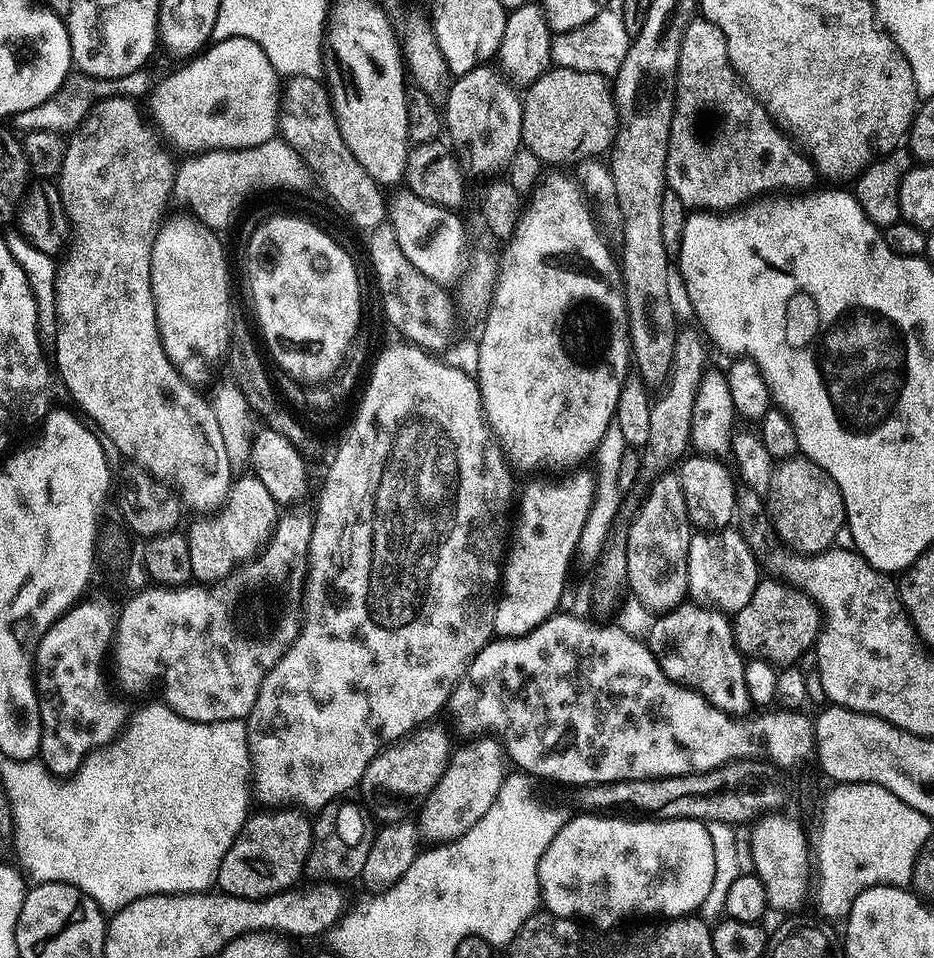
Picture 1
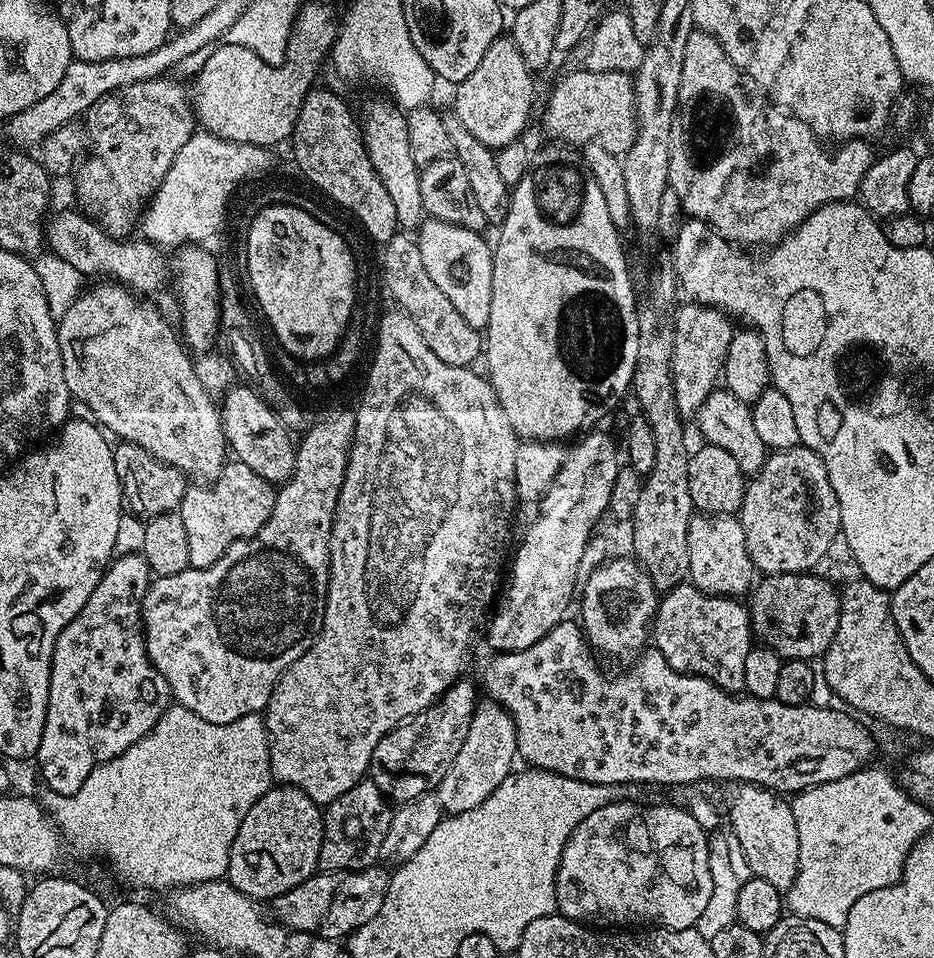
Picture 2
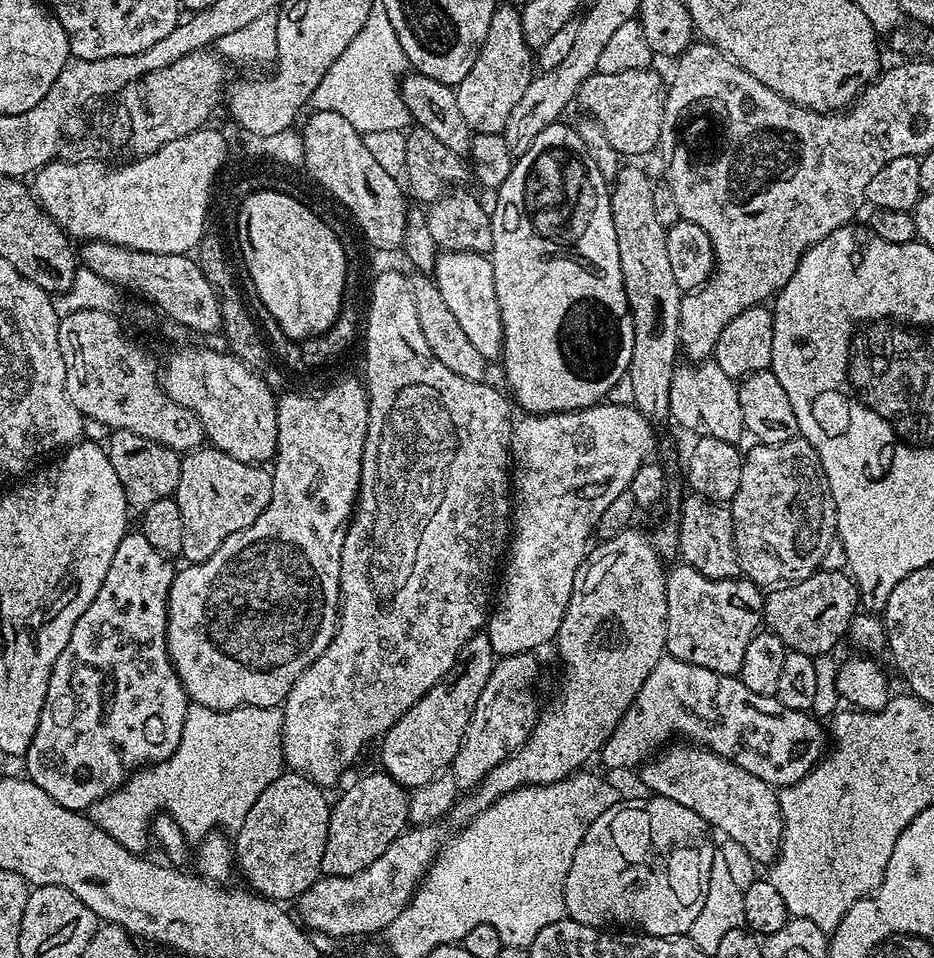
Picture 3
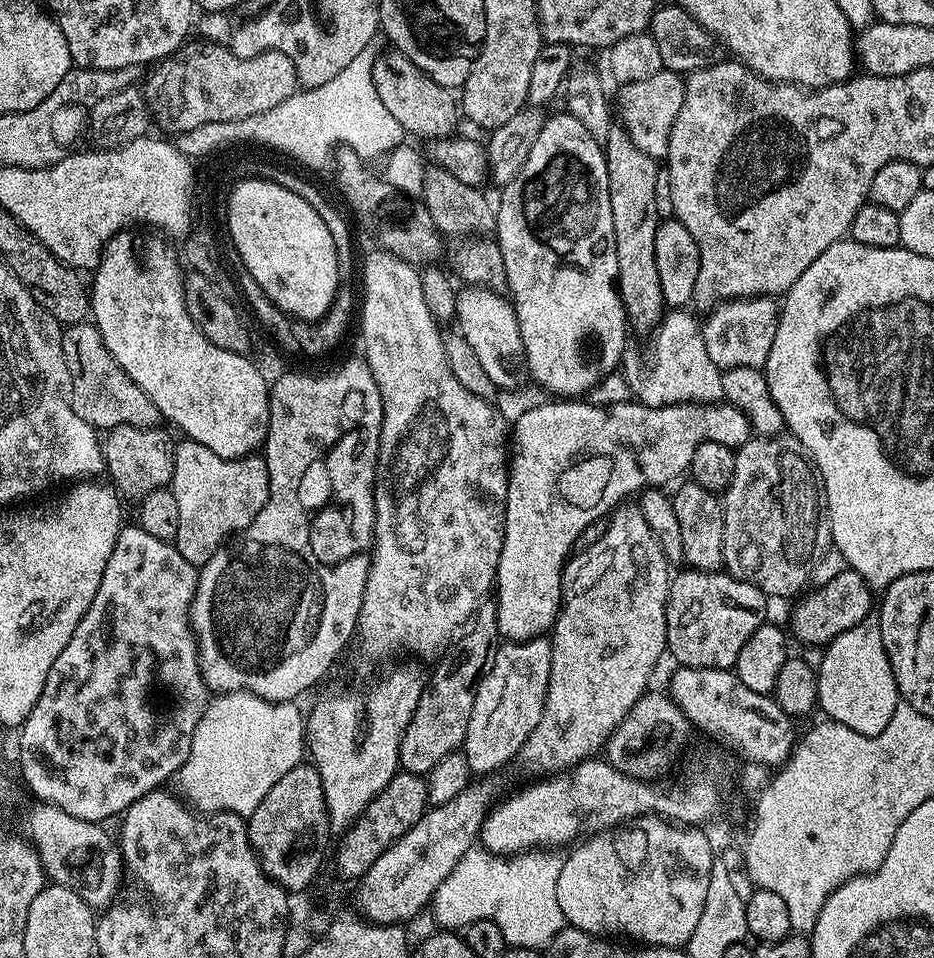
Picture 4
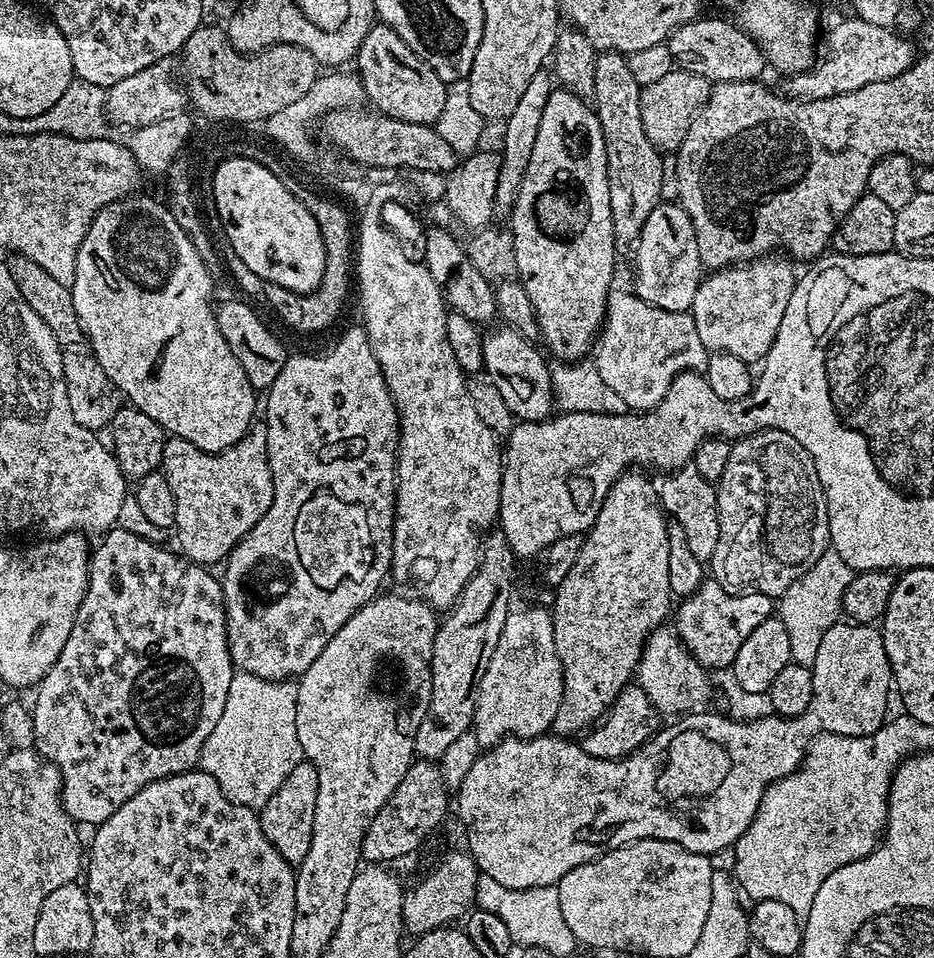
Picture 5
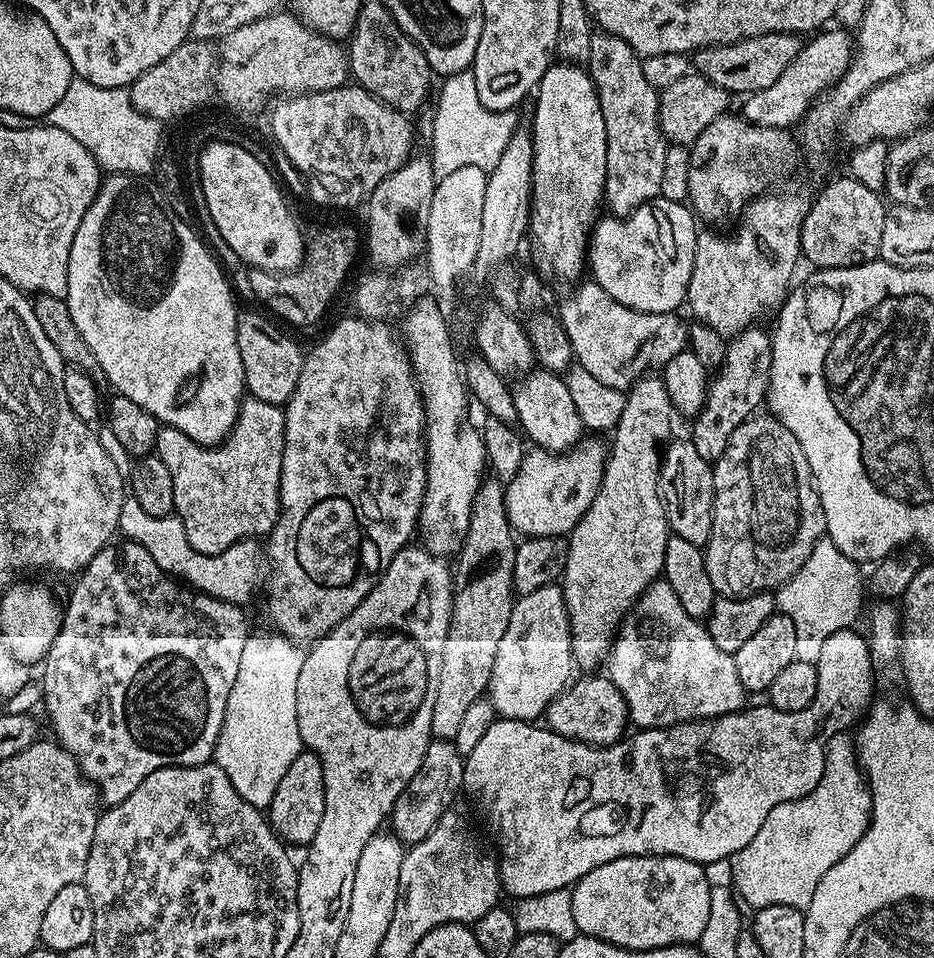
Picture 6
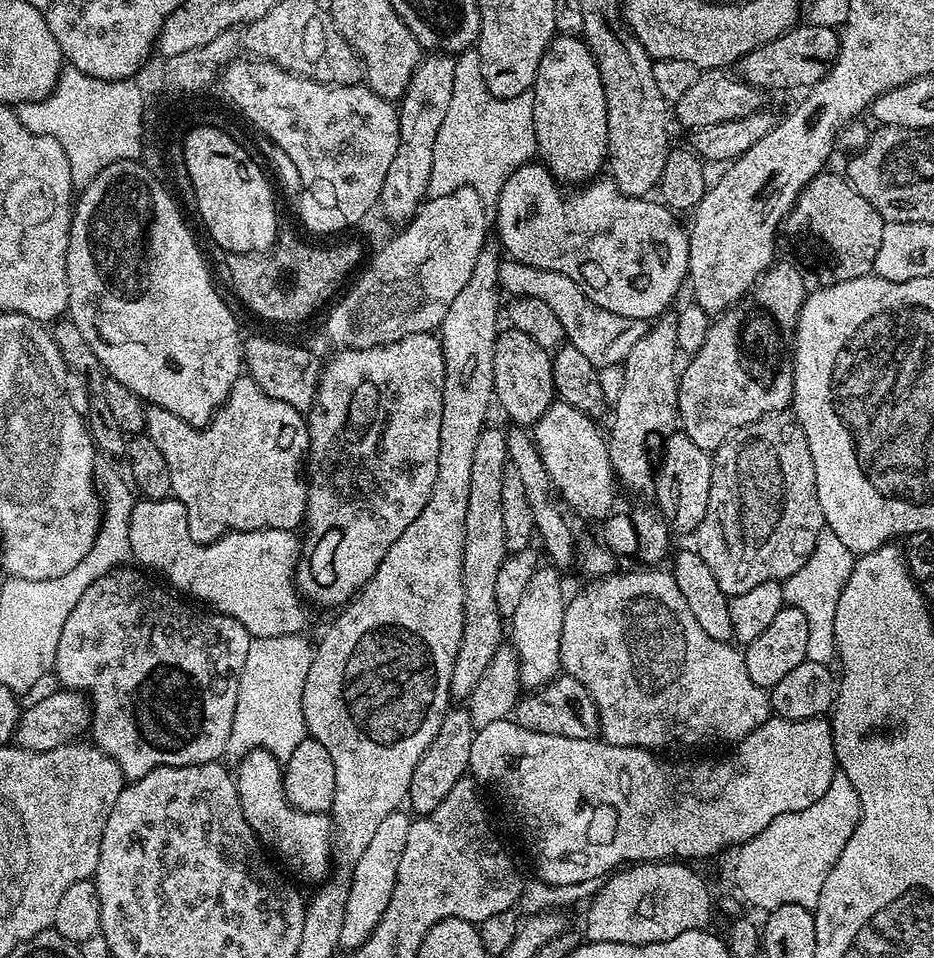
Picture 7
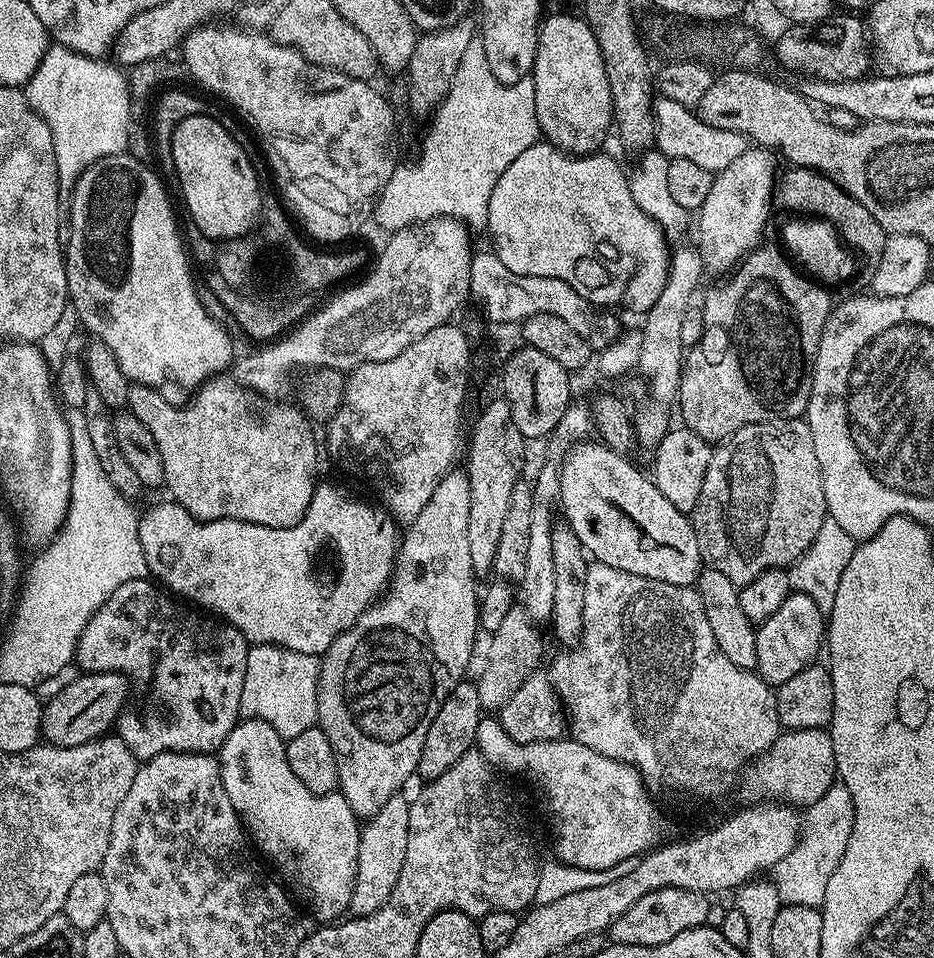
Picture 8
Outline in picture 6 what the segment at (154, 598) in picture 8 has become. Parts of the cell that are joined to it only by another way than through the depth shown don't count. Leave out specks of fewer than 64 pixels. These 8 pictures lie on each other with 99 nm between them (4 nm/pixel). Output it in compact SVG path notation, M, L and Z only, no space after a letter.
M125 539L124 544L116 543L109 543L108 547L94 554L92 561L75 577L76 585L68 596L68 604L66 600L62 608L60 629L42 661L42 708L43 711L48 711L48 720L56 731L55 739L75 758L80 773L95 784L99 799L108 806L130 798L130 794L134 794L134 790L138 790L138 786L146 778L150 778L154 770L171 767L189 768L209 763L213 759L218 734L222 730L226 714L226 698L230 698L234 678L238 678L238 662L242 662L242 650L250 635L248 620L244 617L245 609L241 605L206 596L177 582L168 573L163 572L158 562L154 562L154 558L150 558L150 554L146 554L146 550L142 550L142 546L138 546L133 540Z

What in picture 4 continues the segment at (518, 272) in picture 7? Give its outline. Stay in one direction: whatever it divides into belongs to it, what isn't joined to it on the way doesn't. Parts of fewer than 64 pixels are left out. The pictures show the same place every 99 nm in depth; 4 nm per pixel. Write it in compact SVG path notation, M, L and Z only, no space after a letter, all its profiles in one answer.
M673 309L656 325L654 329L656 357L649 364L643 364L638 357L631 356L631 354L625 355L622 360L622 372L627 377L631 395L641 404L651 408L661 408L667 404L714 404L724 400L724 391L722 390L723 371L713 362L710 354L706 354L704 333L698 320L695 320L690 313L684 311L688 310Z

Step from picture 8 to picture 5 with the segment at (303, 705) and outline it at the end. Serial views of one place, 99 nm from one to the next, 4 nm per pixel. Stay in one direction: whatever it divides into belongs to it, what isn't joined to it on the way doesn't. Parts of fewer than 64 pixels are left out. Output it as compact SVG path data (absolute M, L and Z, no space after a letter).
M237 671L230 682L230 694L226 694L222 718L218 718L218 726L210 730L210 738L206 738L202 746L199 767L218 782L222 794L226 794L230 802L259 810L274 798L290 770L303 760L304 751L298 742L296 725L296 684L292 680L263 680L249 672Z

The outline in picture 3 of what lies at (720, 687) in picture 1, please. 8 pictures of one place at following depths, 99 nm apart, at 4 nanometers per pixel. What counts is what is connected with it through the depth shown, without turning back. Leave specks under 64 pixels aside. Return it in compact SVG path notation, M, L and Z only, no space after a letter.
M677 563L677 568L667 573L666 586L666 642L667 655L678 658L682 662L690 662L690 666L702 666L706 670L714 670L714 674L739 676L742 658L746 655L746 646L750 646L750 638L754 638L764 618L764 597L761 585L752 583L747 578L715 580L706 578L706 574L698 574L688 564Z

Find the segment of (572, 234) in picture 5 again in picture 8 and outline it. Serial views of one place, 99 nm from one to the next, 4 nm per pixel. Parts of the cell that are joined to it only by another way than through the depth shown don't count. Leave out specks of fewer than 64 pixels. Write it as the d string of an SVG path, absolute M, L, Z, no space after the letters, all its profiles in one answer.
M556 12L553 16L548 14L543 17L540 33L538 34L538 50L536 51L530 78L534 82L534 110L538 118L541 137L547 143L553 144L556 148L561 148L564 152L571 152L574 156L591 156L592 153L599 152L605 147L604 139L607 138L608 132L610 136L614 128L614 113L612 111L612 99L610 98L610 82L606 78L606 66L602 58L602 50L598 46L598 38L594 38L594 30L588 25L587 19L577 16L571 16L568 12Z

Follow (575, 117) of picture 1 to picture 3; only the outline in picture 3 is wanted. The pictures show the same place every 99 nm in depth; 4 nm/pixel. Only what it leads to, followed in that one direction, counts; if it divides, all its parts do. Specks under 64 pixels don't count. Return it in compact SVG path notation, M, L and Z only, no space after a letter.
M651 67L642 70L622 70L622 74L606 74L595 72L586 82L582 82L578 93L578 104L584 107L583 111L597 120L606 130L606 138L610 138L610 146L620 152L621 157L644 156L647 152L657 151L660 142L660 131L664 121L664 97L666 95L665 81L660 81L660 76L652 72Z

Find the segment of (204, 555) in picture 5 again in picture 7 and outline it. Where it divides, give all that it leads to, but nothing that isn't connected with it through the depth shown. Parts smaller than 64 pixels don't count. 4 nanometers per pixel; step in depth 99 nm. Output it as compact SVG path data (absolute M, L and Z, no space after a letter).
M242 374L234 382L226 402L212 415L212 420L203 428L190 426L182 422L178 414L170 414L170 410L162 410L155 406L145 407L144 413L146 414L144 432L150 438L150 442L154 442L158 450L162 450L162 458L166 458L166 466L170 466L172 496L180 500L182 506L186 506L186 522L190 526L190 538L194 538L194 542L209 544L227 532L261 532L264 528L280 528L283 532L292 532L301 527L308 505L308 486L302 475L302 465L308 455L308 422L301 409L286 406L286 402L278 402L278 398L270 398L270 394L266 394L262 386L258 386L258 382L254 382L251 376Z

